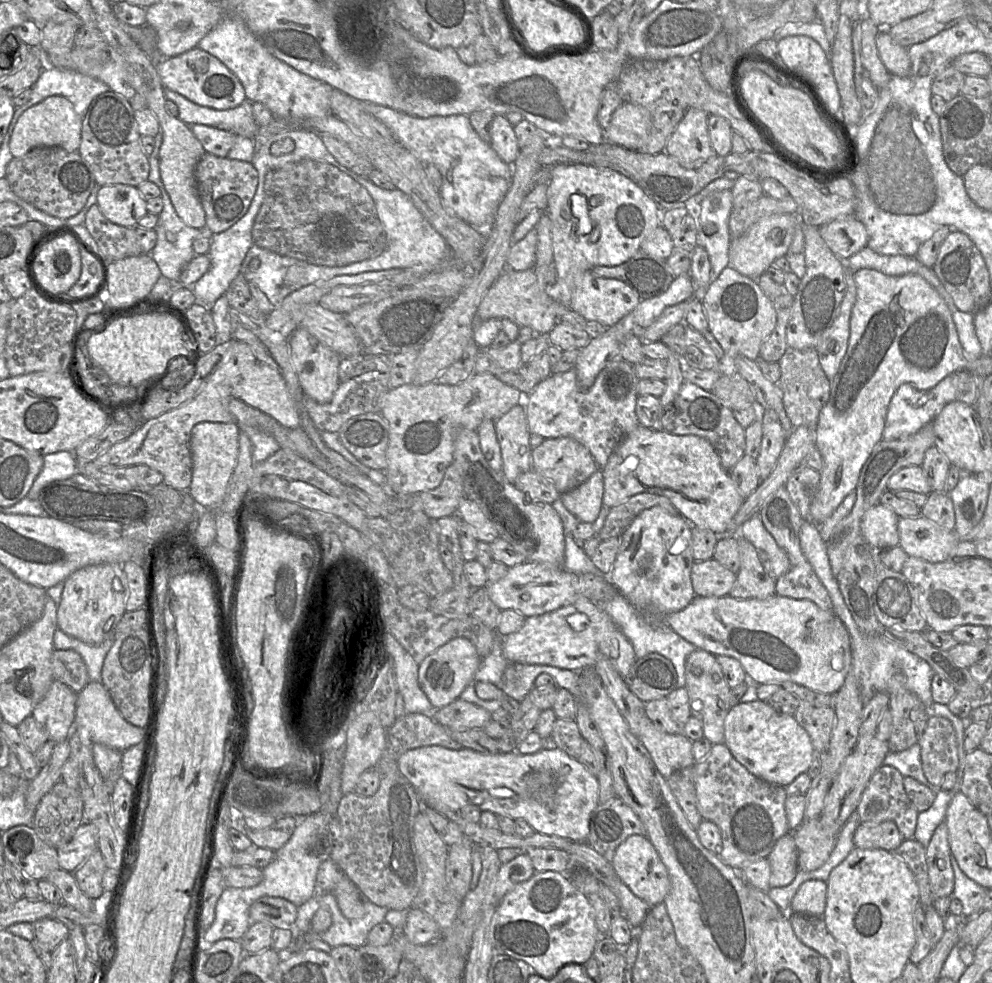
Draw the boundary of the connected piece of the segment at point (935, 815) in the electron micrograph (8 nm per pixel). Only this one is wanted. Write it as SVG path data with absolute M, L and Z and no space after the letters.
M964 760L956 771L956 783L953 789L943 790L936 788L935 800L931 807L918 814L914 839L927 845L939 824L945 822L946 812L952 797L959 791L963 778Z

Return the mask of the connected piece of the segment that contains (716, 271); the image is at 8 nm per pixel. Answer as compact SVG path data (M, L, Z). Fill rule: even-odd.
M723 190L707 196L696 222L697 244L704 248L711 264L710 279L713 282L729 266L729 217L733 209L731 190Z

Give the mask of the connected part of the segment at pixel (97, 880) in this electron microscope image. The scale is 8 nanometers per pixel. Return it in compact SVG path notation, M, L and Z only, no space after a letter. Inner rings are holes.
M98 849L73 872L80 890L90 899L98 899L103 893L102 879L107 866Z

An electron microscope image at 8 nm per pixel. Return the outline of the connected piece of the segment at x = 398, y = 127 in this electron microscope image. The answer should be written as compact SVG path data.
M362 102L363 108L382 122L398 142L423 164L435 165L442 175L439 195L447 210L461 218L486 239L494 221L496 210L512 182L512 166L505 163L490 144L480 139L467 115L433 116L421 118L403 113L390 107Z

